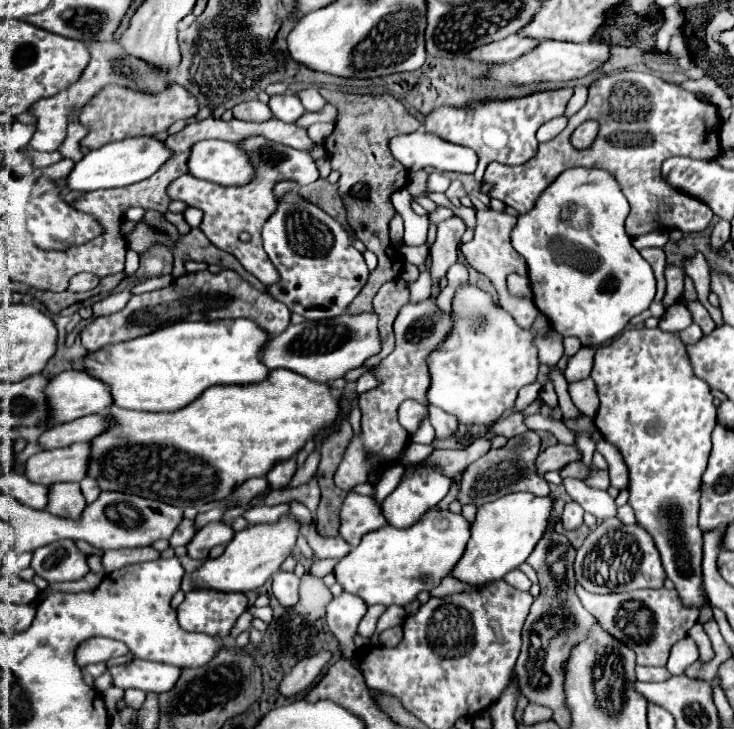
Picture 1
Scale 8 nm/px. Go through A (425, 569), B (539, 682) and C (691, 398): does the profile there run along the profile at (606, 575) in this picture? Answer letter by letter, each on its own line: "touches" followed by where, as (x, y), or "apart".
A: apart
B: touches (573, 566)
C: touches (655, 546)

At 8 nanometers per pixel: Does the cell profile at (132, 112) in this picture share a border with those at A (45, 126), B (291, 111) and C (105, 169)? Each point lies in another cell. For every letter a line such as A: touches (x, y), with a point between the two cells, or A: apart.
A: touches (124, 86)
B: apart
C: touches (119, 140)

